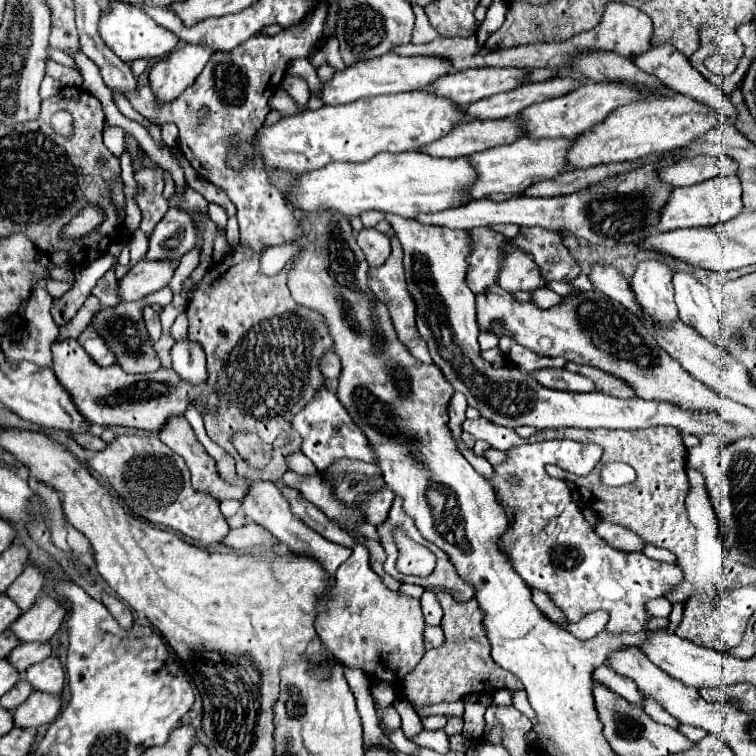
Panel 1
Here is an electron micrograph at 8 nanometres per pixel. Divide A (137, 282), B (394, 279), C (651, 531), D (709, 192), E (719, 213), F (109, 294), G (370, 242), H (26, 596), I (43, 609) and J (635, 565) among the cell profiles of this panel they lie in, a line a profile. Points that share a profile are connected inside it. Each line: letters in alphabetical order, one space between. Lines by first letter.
A
B
C
D E
F
G
H
I
J

